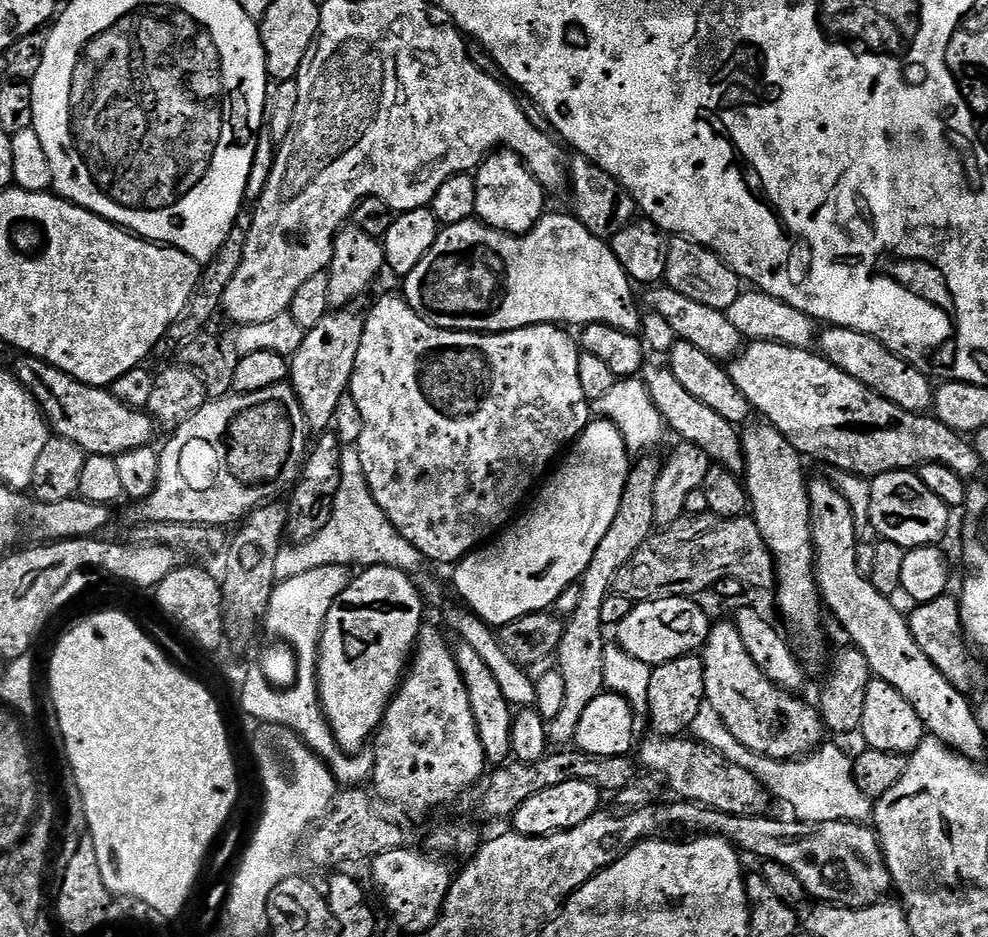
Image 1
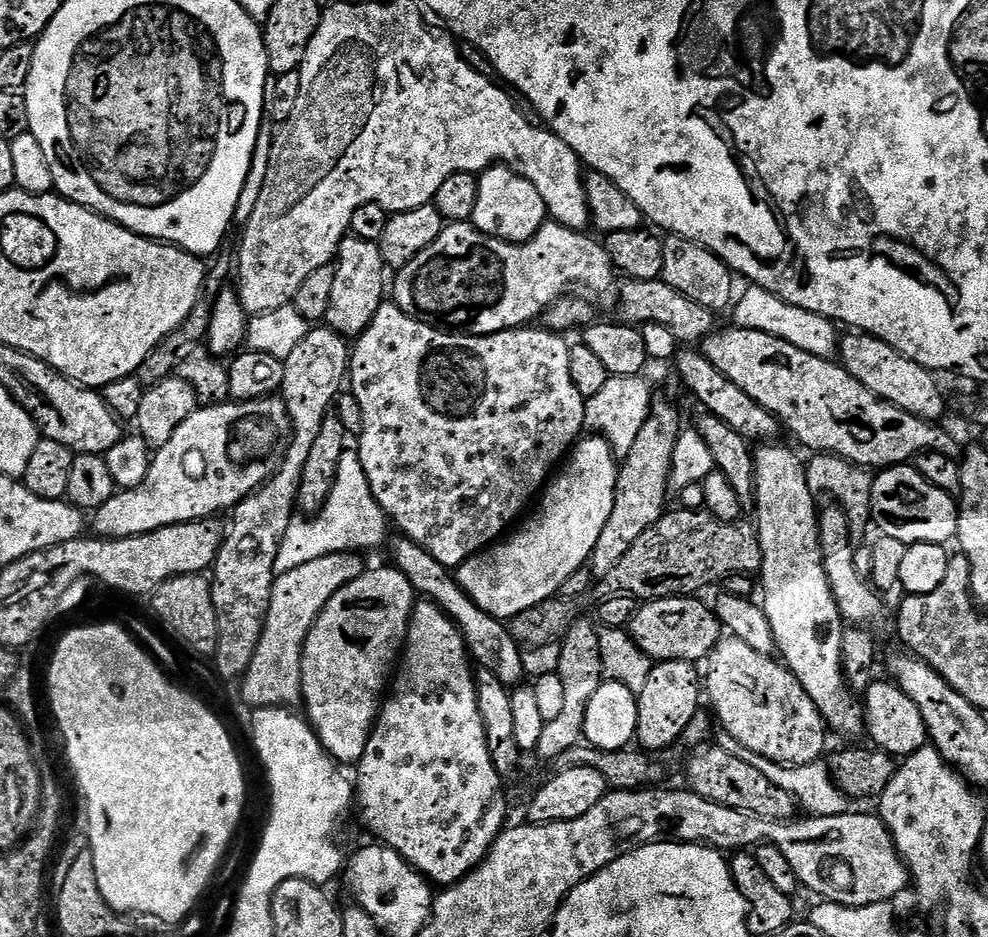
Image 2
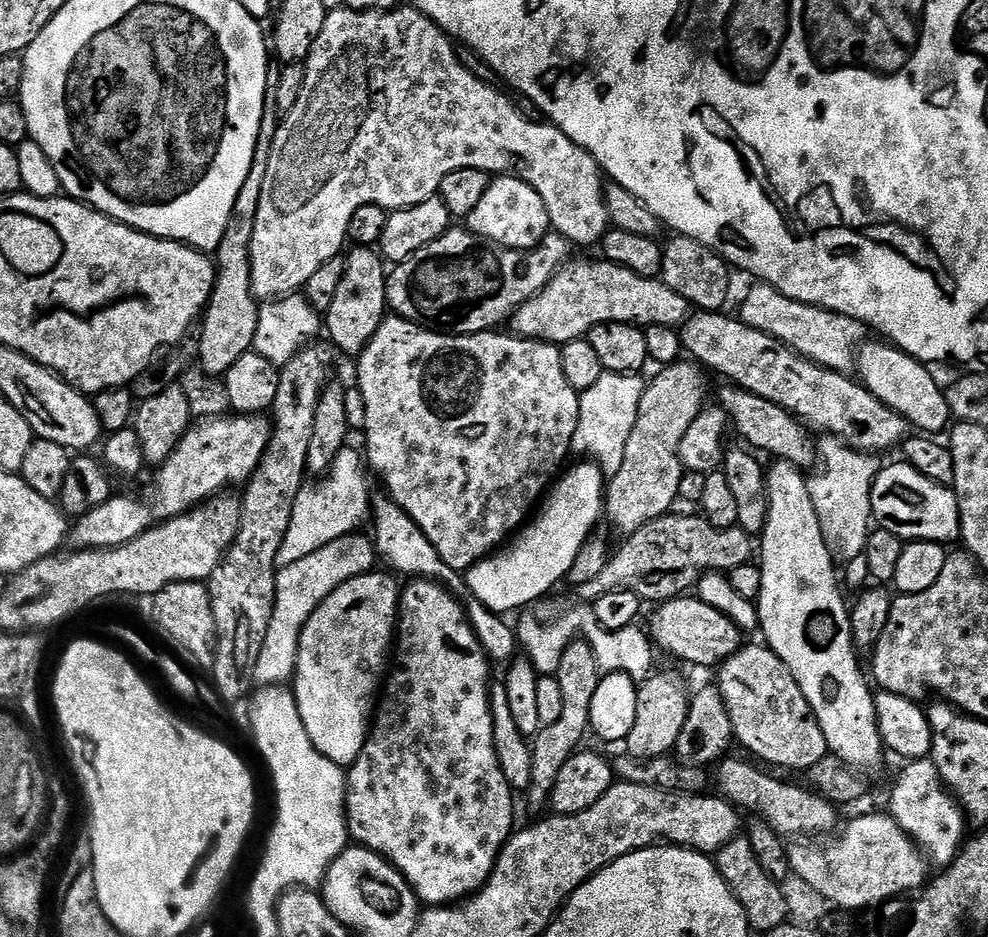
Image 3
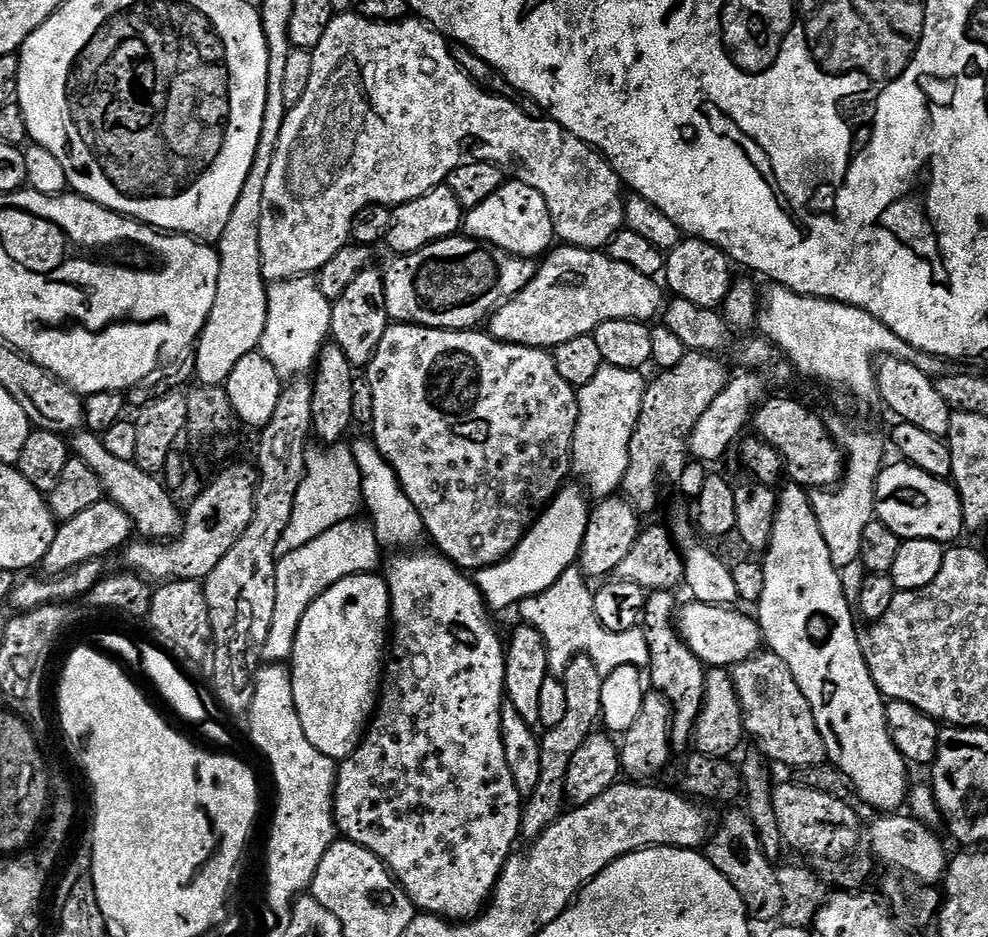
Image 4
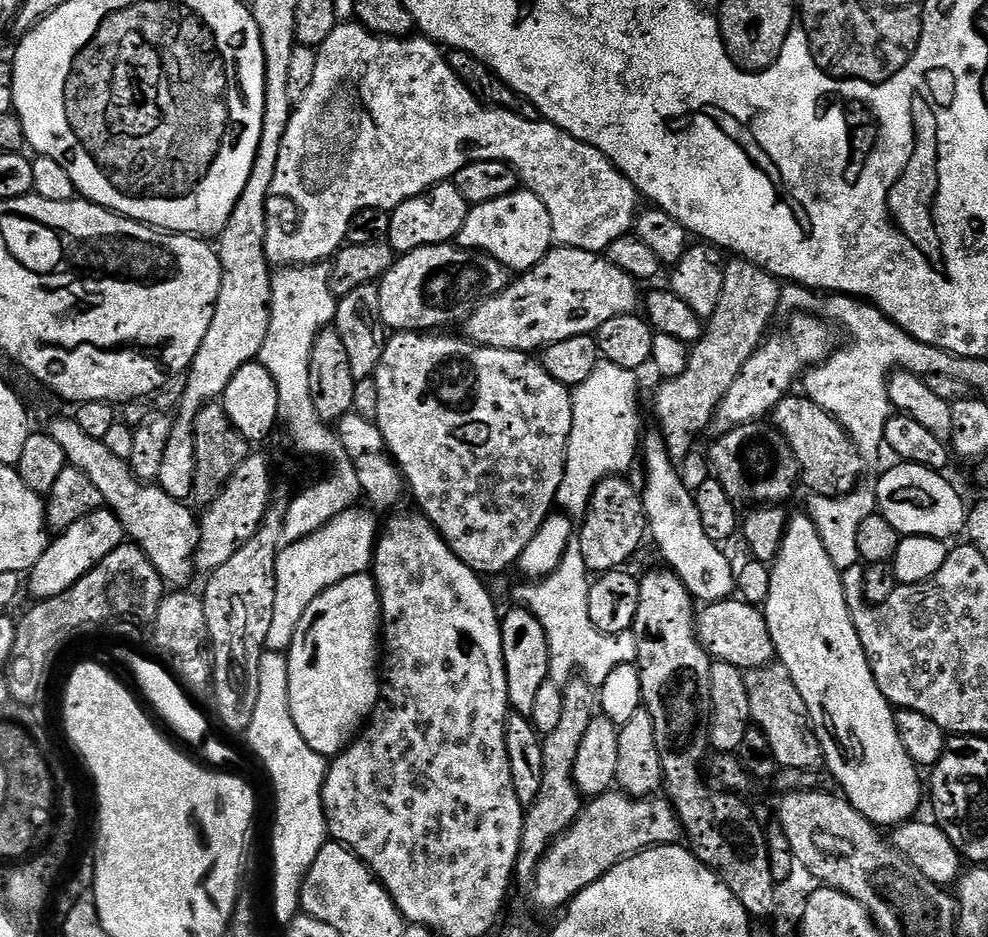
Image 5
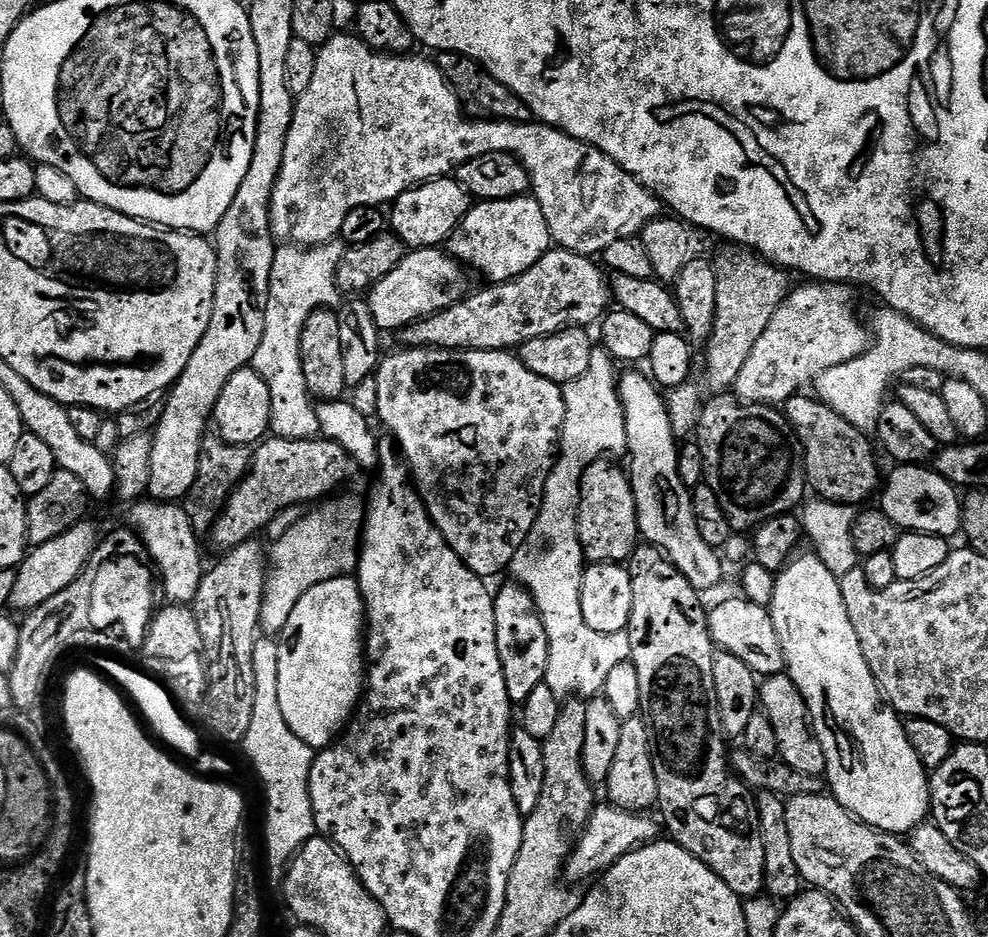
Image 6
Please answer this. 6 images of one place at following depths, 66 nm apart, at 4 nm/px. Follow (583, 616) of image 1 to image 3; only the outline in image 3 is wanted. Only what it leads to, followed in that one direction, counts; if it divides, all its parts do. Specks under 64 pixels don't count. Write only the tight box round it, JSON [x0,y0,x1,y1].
[526,362,706,808]

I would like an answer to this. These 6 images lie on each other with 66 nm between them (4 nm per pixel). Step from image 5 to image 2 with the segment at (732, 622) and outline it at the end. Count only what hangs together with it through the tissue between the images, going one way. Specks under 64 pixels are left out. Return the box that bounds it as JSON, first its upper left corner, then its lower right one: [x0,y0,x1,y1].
[630,596,722,662]

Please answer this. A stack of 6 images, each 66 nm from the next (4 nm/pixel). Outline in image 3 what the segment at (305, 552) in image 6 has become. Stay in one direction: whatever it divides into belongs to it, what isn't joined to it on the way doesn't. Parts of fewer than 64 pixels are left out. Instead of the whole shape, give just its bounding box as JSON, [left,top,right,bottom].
[252,532,378,685]

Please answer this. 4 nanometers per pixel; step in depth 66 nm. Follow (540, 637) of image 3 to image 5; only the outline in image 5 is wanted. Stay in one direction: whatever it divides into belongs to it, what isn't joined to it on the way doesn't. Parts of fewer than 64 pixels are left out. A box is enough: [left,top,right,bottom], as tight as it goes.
[516,542,638,686]

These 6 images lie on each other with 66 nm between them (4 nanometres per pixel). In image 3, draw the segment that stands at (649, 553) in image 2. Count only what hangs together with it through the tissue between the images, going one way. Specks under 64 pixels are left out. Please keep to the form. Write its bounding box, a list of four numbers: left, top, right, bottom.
[591,514,754,602]

